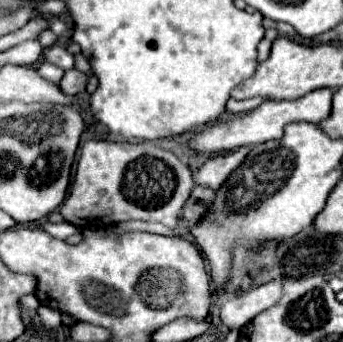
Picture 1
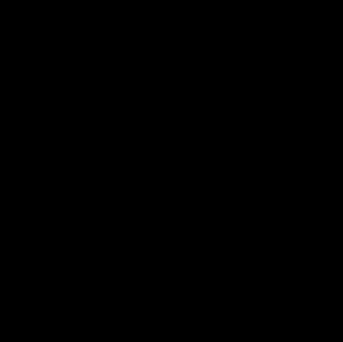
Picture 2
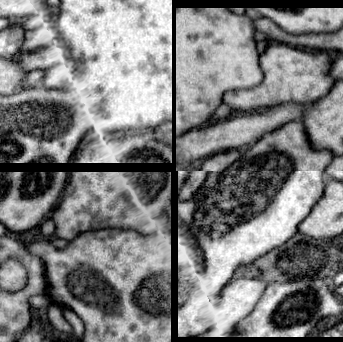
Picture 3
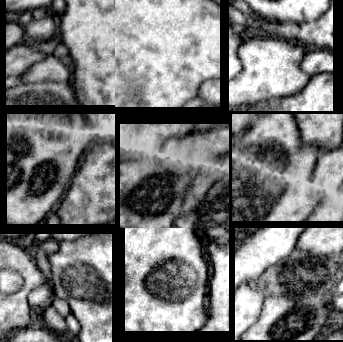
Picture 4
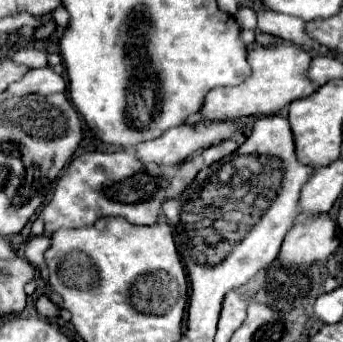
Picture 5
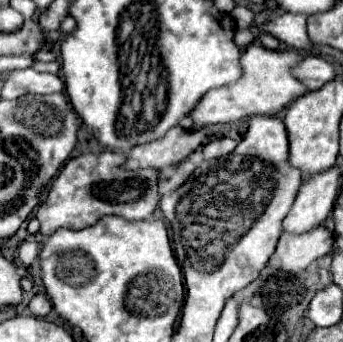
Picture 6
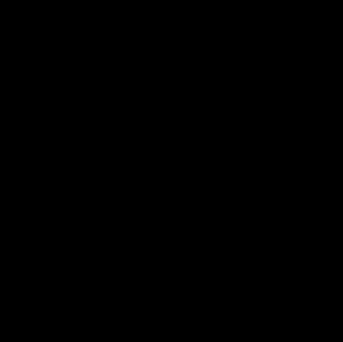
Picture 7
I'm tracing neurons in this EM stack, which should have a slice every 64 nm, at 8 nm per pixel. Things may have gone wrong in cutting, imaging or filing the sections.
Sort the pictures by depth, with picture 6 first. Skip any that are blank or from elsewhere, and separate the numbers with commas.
6, 5, 4, 3, 1

